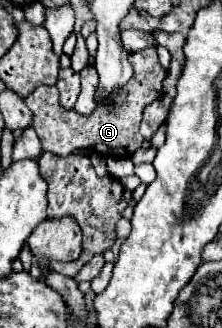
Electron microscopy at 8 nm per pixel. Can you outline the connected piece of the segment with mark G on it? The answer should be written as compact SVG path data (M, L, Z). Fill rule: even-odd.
M156 48L130 54L128 60L134 68L134 76L130 78L130 82L116 96L100 102L90 116L82 116L76 110L62 108L56 86L40 86L26 98L26 106L34 112L34 130L46 152L52 152L56 156L68 156L76 148L88 148L104 156L130 158L140 148L144 140L138 132L142 112L150 102L162 96L162 80L166 76L166 70L158 62Z

